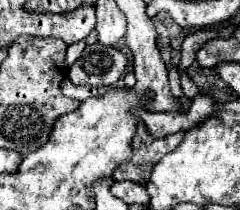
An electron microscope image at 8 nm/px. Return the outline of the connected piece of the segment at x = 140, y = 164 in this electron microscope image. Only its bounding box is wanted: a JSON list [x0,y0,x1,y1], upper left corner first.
[112,122,184,184]

